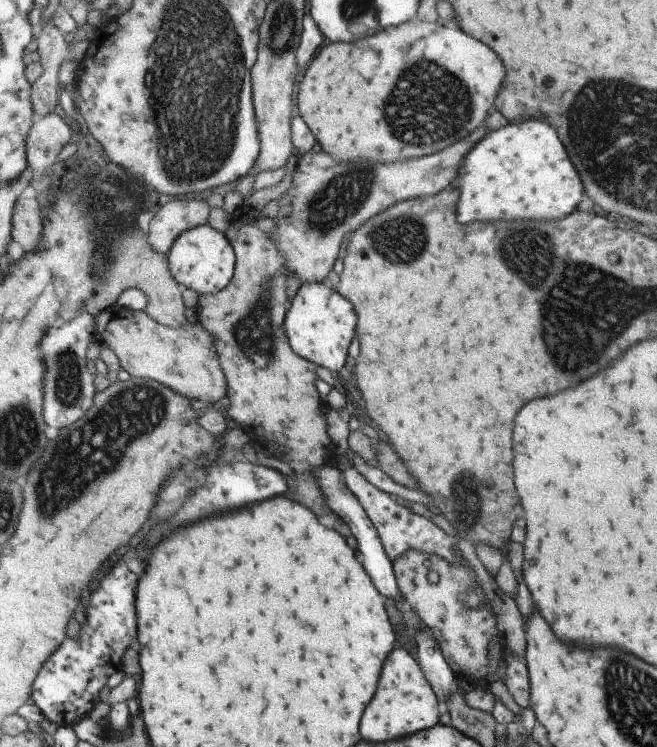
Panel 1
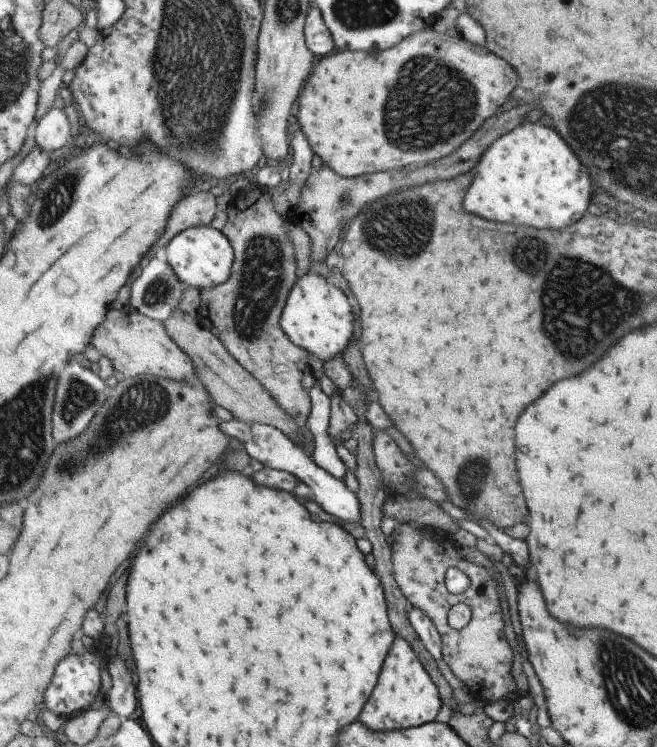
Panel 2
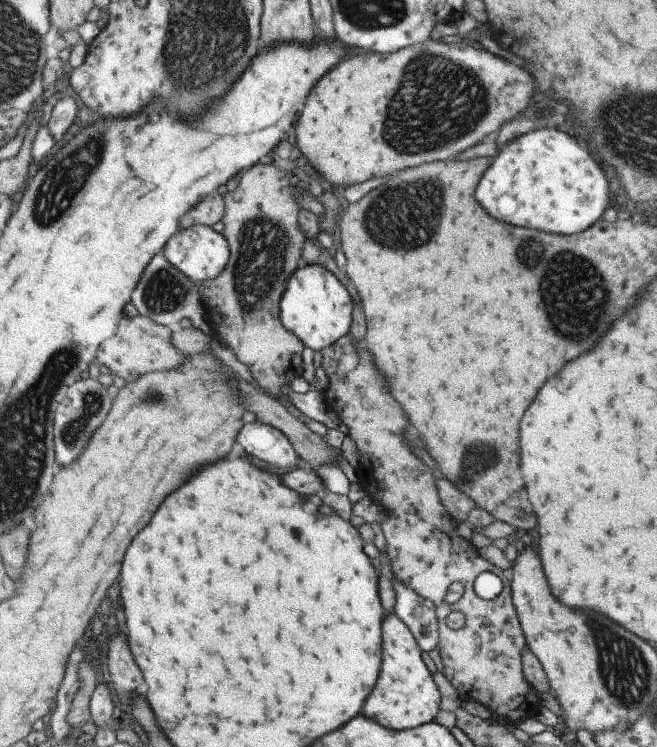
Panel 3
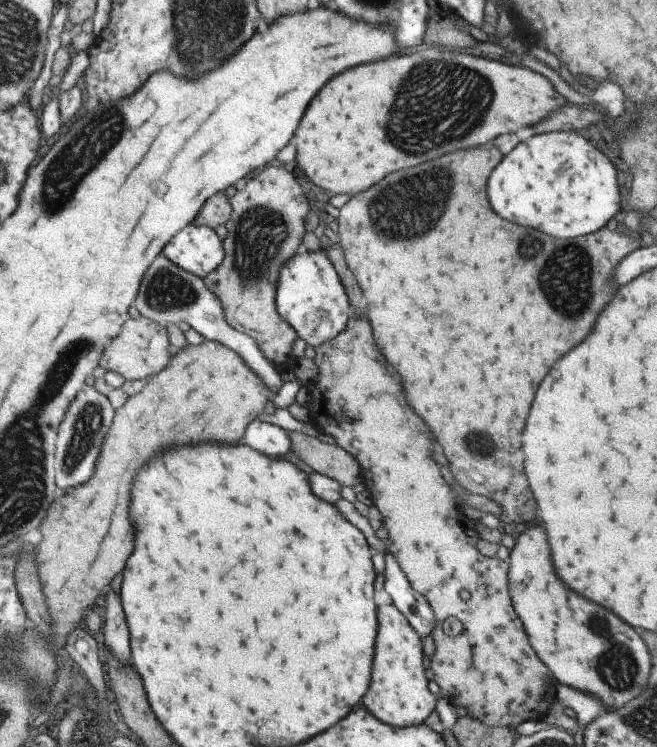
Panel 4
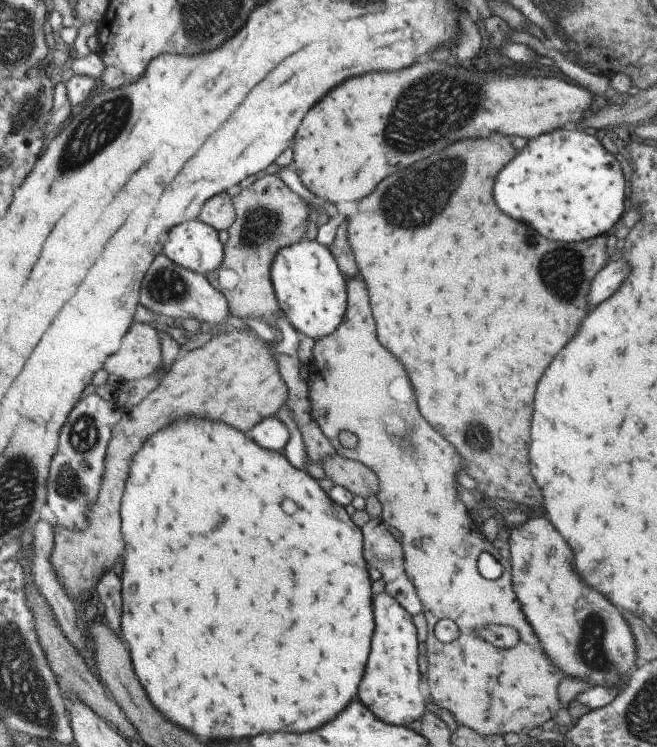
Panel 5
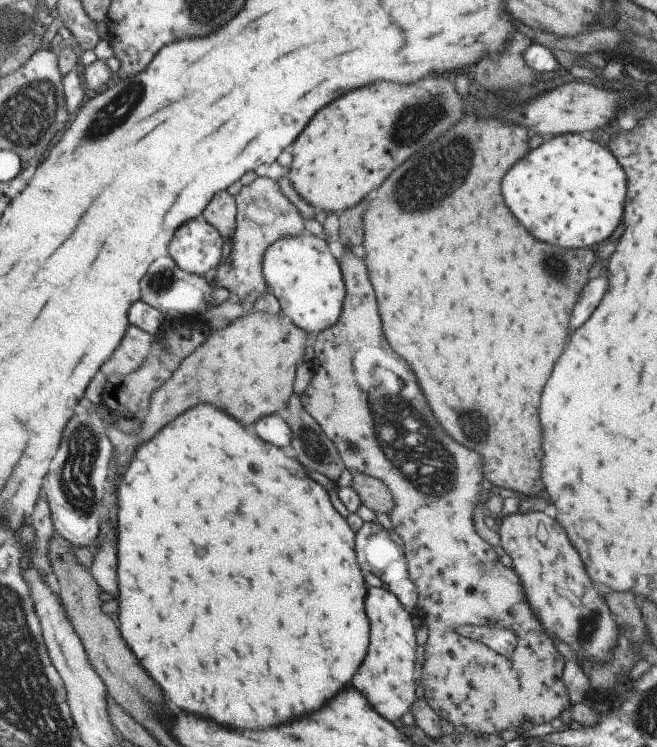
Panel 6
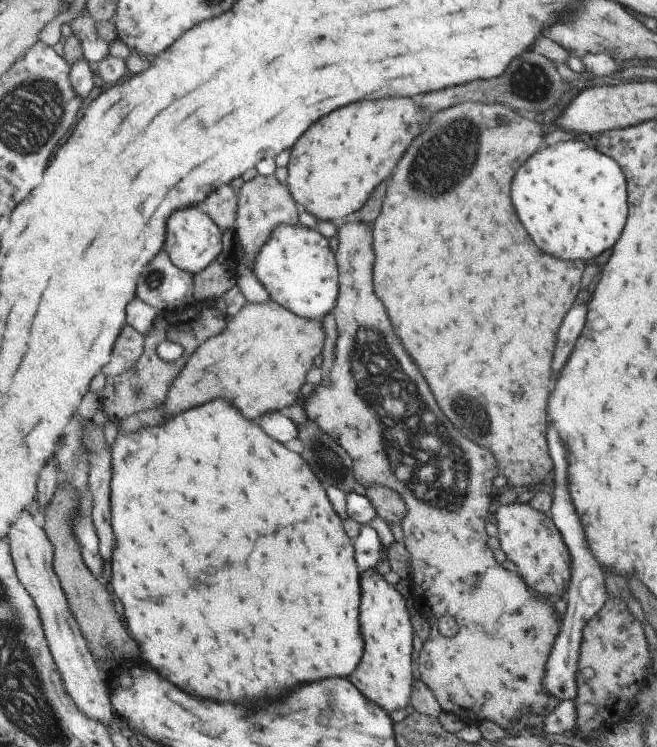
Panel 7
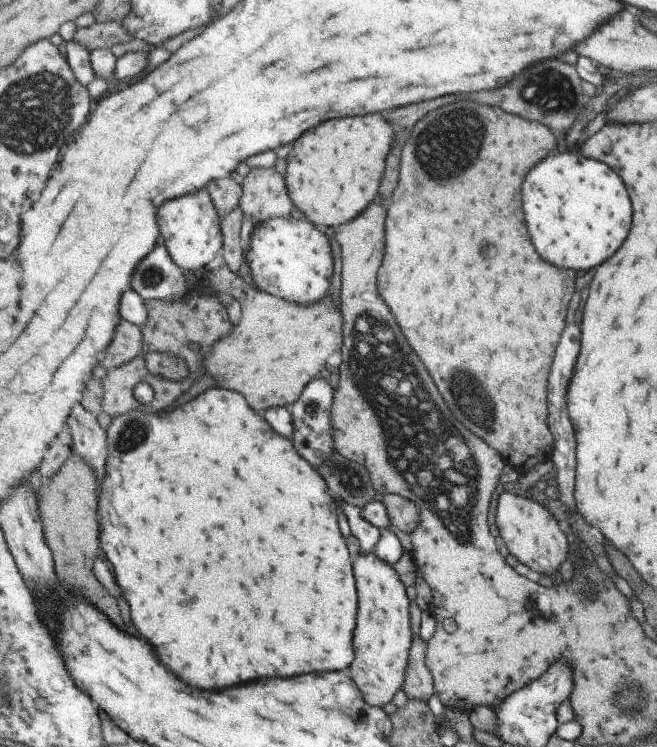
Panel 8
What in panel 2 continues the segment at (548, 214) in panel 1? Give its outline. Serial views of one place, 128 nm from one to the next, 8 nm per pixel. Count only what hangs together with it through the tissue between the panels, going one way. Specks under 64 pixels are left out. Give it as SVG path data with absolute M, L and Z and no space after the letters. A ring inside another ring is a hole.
M539 121L534 123L527 123L525 126L519 126L515 128L513 132L509 132L505 136L501 136L495 144L491 144L491 148L483 154L481 162L475 168L475 180L473 184L469 187L469 192L465 196L465 210L471 212L471 214L477 214L481 218L487 218L487 220L499 220L499 222L509 222L509 224L525 224L525 226L535 226L535 228L569 228L573 224L577 224L585 213L587 213L587 208L591 204L591 186L595 182L591 182L590 172L585 168L582 160L579 160L579 156L571 150L570 144L567 144L566 140L563 140L563 136L555 128L548 128L547 126L542 126Z

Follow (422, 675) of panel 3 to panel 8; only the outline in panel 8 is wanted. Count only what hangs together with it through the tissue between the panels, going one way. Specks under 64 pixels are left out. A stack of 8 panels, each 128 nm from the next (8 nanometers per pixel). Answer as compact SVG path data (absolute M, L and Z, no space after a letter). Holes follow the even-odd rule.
M374 552L358 554L355 576L359 582L358 624L353 640L355 660L347 673L359 686L367 701L376 707L387 706L405 685L413 643L409 598L399 572Z

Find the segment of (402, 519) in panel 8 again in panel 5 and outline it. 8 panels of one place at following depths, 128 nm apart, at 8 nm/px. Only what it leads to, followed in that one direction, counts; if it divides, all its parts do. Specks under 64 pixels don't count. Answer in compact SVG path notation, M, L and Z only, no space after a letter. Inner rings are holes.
M331 456L321 465L326 477L335 484L348 488L356 496L367 498L378 496L380 488L379 477L361 461L355 458Z

